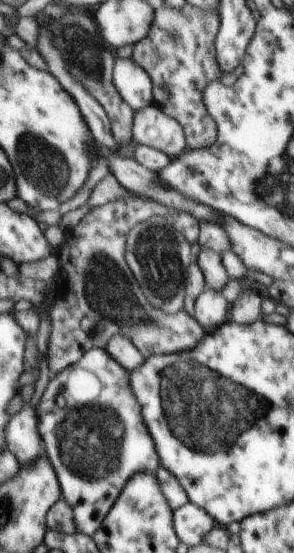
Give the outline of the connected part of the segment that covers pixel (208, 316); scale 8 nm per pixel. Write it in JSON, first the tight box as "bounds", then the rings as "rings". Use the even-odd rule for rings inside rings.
{"bounds":[193,288,230,333],"rings":[[[207,288],[197,297],[193,317],[206,333],[212,333],[229,319],[230,305],[221,293]]]}

